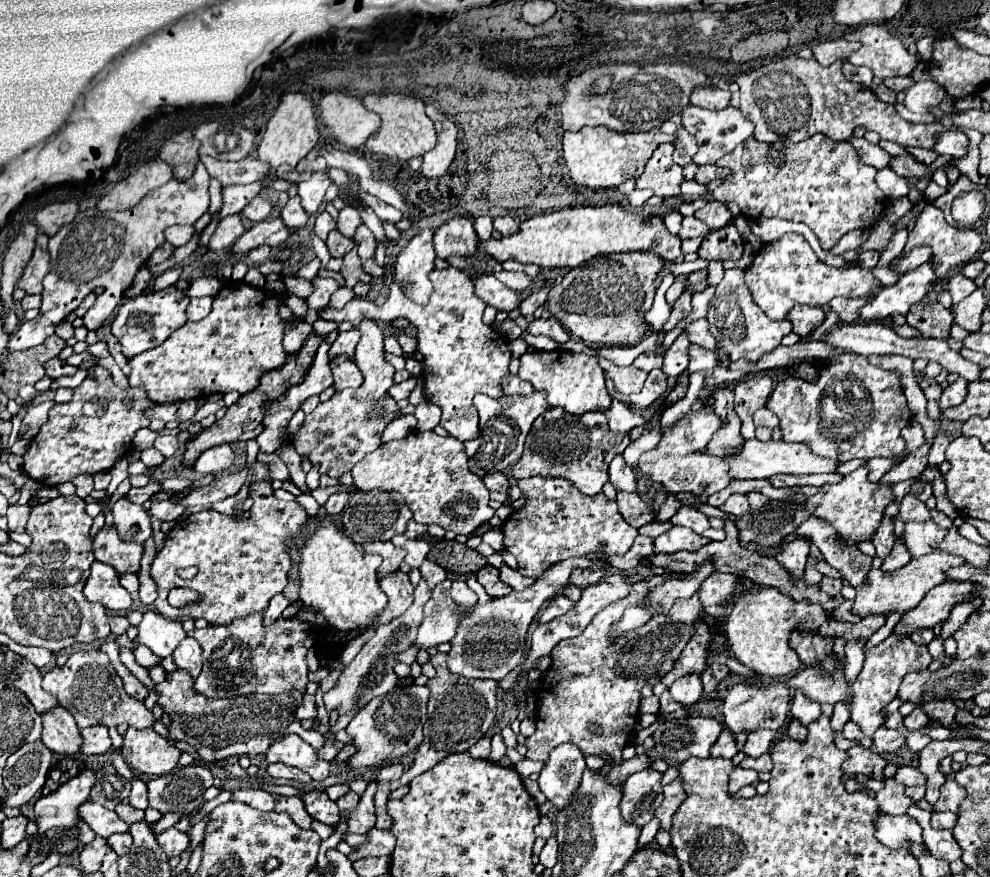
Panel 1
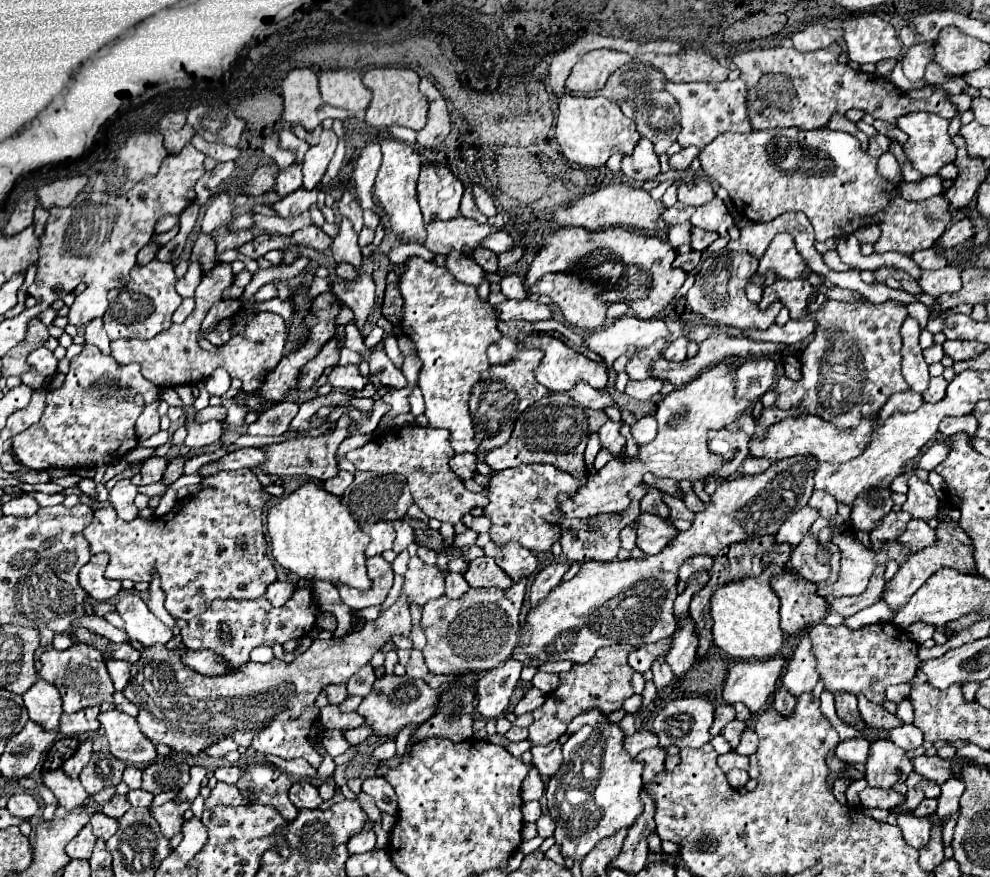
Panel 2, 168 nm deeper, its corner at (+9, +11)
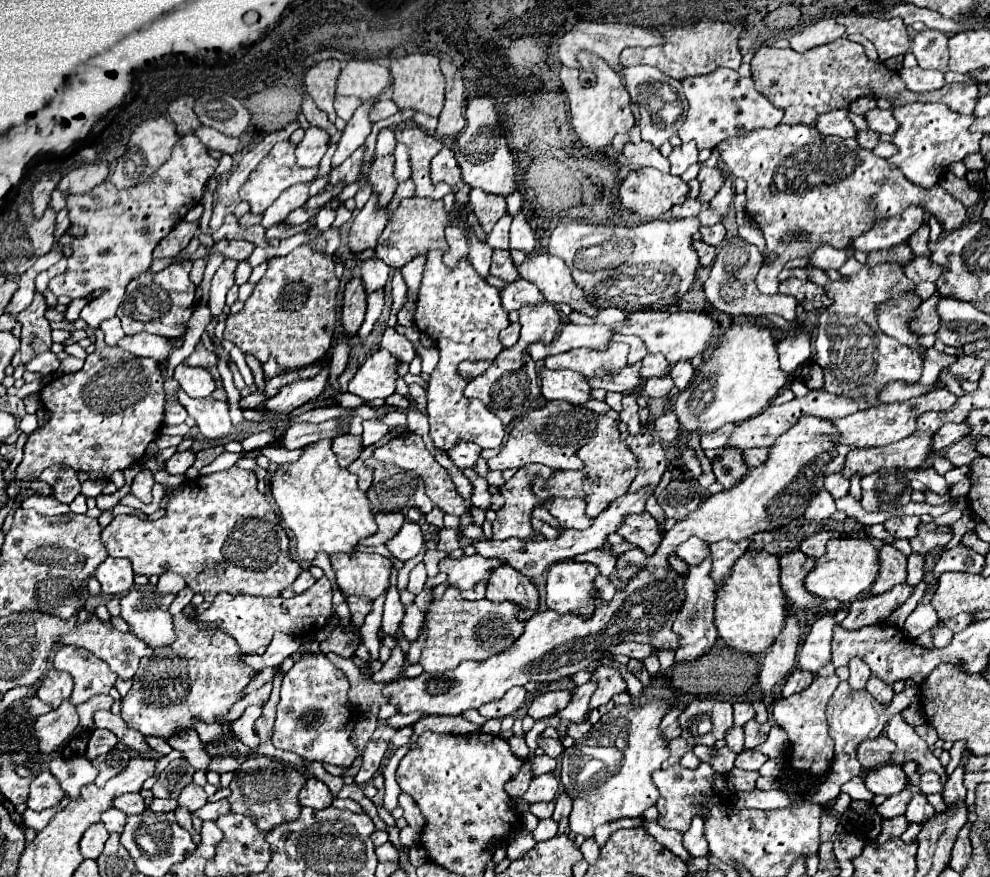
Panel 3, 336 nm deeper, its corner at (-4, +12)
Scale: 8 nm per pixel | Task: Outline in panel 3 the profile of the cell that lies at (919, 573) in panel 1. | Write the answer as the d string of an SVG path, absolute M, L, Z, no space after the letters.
M839 537L831 539L827 543L827 553L817 559L815 569L805 577L805 587L809 593L819 595L823 599L839 599L841 603L857 599L863 591L867 591L873 581L877 579L879 573L879 549L883 547L883 541L863 537L863 539L853 539L853 537Z

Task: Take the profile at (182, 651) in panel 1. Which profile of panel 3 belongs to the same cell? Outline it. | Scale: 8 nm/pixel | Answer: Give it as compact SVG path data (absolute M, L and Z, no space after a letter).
M277 633L263 655L251 655L251 657L241 655L239 661L247 663L251 669L259 671L263 667L271 667L271 665L277 667L277 665L281 665L283 659L287 655L295 653L297 649L299 649L299 639L297 637L291 637L291 635L285 635L285 633Z

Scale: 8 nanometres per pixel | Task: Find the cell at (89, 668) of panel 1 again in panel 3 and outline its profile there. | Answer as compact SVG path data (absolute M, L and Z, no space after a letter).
M61 647L53 657L53 667L59 671L67 671L73 677L73 705L81 705L89 701L89 697L101 693L107 695L117 679L109 665L105 665L105 661L101 661L91 651L81 647Z

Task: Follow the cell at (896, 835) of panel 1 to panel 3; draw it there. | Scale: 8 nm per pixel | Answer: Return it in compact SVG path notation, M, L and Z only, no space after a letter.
M887 765L879 771L871 771L865 775L865 787L873 793L873 795L883 795L883 797L891 797L895 793L899 793L903 787L907 785L907 777L905 771L897 765Z

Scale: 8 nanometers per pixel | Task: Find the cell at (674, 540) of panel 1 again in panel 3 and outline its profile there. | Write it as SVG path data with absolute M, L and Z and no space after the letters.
M643 511L641 515L625 517L617 533L625 541L639 545L647 555L653 555L657 545L661 543L661 531L657 529L657 521L647 511Z

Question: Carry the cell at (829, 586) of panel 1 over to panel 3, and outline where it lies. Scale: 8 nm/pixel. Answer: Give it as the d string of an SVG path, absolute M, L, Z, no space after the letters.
M819 531L811 537L807 537L803 543L801 543L801 551L807 555L807 557L813 557L813 559L819 559L821 555L825 555L825 543L831 539L831 533L829 531Z

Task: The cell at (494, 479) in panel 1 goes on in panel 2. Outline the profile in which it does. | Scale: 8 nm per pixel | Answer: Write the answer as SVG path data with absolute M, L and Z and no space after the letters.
M454 454L450 460L450 466L456 472L456 476L460 476L462 480L472 478L476 470L476 454Z

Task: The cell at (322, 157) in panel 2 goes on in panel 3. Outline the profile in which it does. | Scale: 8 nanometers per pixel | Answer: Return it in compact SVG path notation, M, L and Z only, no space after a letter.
M365 101L357 111L355 115L347 121L347 127L337 143L337 151L333 155L333 161L331 161L331 167L339 167L357 147L361 147L367 139L367 135L371 133L371 121L369 121L369 109L375 101Z

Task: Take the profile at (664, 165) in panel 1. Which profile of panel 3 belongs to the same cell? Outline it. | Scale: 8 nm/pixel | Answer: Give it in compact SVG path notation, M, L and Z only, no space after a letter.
M641 141L639 145L625 145L625 151L623 155L627 157L627 161L633 165L633 167L655 167L663 173L669 173L669 161L659 153L657 147Z

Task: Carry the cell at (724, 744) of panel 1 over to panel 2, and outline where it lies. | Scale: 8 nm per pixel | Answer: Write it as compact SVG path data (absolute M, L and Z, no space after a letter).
M728 704L726 706L718 706L716 708L716 716L714 716L714 724L712 724L712 736L718 736L720 730L734 718L736 718L734 706L728 706Z

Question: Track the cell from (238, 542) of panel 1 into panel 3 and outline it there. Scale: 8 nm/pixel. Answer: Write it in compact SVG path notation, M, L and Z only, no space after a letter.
M235 465L231 469L187 481L185 487L169 499L167 513L157 521L143 521L135 515L113 517L101 533L101 541L111 557L127 557L137 575L151 577L167 571L181 575L187 587L205 597L205 601L197 607L197 613L205 611L221 591L231 595L245 593L257 597L277 597L301 573L301 565L289 557L289 537L281 527L275 509L265 495L257 491L255 471L239 469Z

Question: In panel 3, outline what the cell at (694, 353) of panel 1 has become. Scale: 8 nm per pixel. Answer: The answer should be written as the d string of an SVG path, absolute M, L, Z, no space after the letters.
M679 361L679 363L675 363L673 367L671 367L671 379L675 381L675 387L677 389L685 389L689 383L691 383L691 379L693 379L693 375L695 375L695 367L689 363L689 361Z

